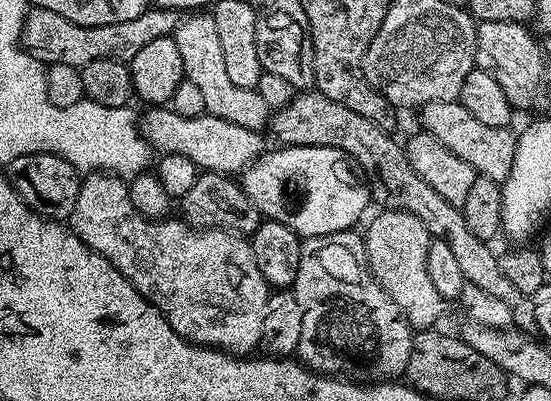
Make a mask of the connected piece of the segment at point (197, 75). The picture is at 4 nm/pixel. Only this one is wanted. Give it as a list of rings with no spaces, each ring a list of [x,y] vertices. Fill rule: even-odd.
[[[215,33],[208,35],[188,35],[179,40],[180,52],[184,58],[184,70],[187,82],[193,83],[200,90],[200,99],[204,102],[203,110],[214,117],[222,117],[222,121],[234,121],[235,119],[254,119],[256,115],[270,115],[270,110],[256,89],[251,87],[239,87],[226,77],[226,63],[222,61],[222,45]]]

